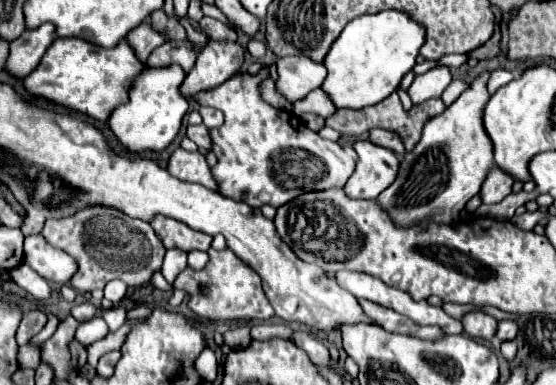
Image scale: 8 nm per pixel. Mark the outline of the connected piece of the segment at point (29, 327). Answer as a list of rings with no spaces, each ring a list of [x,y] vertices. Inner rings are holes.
[[[38,308],[30,310],[24,314],[22,322],[20,322],[20,328],[18,328],[18,334],[16,334],[16,340],[18,340],[18,346],[26,344],[32,336],[36,336],[46,324],[46,314]]]

